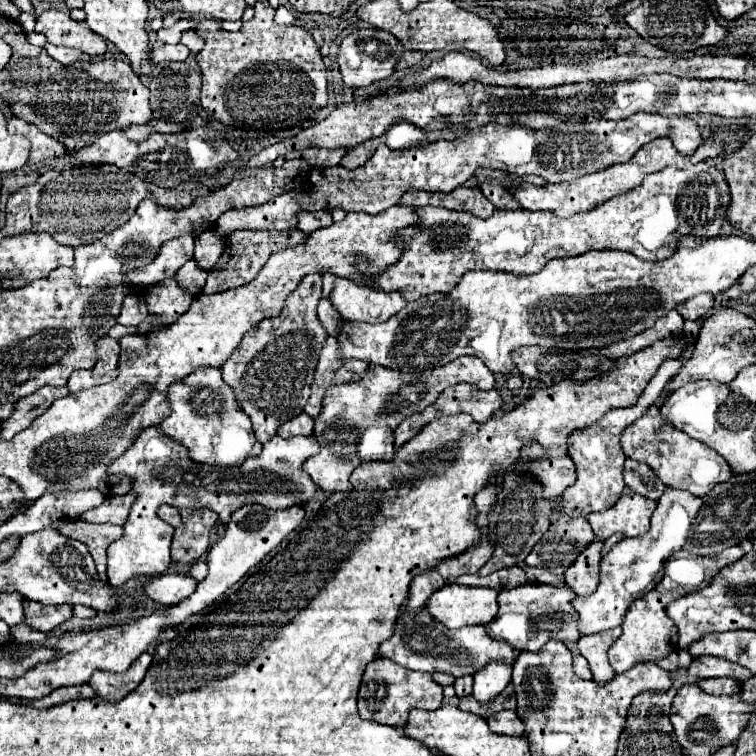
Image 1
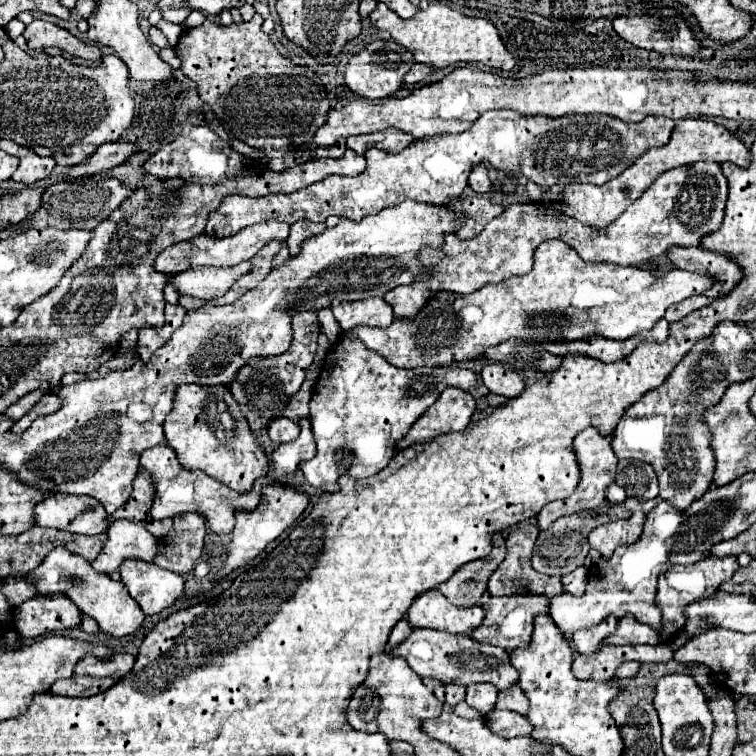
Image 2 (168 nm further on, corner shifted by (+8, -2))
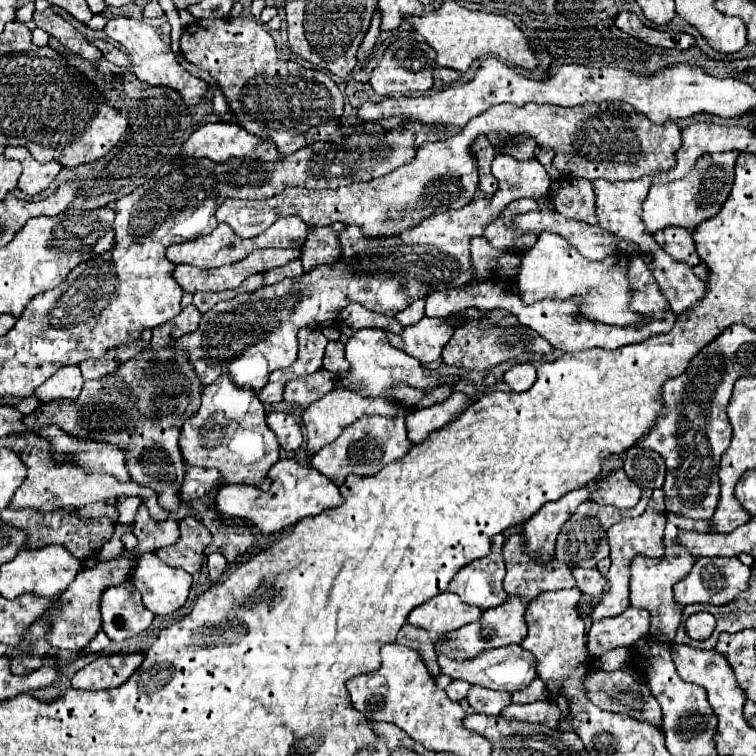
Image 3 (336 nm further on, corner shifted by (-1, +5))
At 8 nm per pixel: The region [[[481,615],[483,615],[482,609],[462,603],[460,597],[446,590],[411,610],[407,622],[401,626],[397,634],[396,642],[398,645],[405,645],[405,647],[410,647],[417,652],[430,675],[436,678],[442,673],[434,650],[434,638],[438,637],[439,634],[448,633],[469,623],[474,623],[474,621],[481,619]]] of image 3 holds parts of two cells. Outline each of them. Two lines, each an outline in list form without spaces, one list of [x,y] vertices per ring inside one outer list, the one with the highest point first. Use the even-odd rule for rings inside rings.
[[[446,590],[411,610],[407,621],[435,638],[474,623],[481,619],[481,615],[482,609],[462,603],[460,597]]]
[[[407,621],[401,626],[396,642],[398,645],[405,645],[417,652],[433,678],[442,675],[434,650],[434,637],[430,636],[428,631],[414,627]]]

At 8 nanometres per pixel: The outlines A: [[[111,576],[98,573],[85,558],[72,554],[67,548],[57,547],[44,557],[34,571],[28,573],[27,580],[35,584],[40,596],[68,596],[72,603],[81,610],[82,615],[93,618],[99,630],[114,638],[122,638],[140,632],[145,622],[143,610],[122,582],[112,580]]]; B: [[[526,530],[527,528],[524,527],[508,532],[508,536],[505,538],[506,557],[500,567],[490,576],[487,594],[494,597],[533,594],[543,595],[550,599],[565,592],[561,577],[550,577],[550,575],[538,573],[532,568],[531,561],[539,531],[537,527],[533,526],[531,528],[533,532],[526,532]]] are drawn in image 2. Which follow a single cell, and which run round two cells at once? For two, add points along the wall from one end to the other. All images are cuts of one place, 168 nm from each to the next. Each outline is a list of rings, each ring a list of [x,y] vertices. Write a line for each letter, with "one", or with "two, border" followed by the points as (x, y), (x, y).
A: one
B: one

